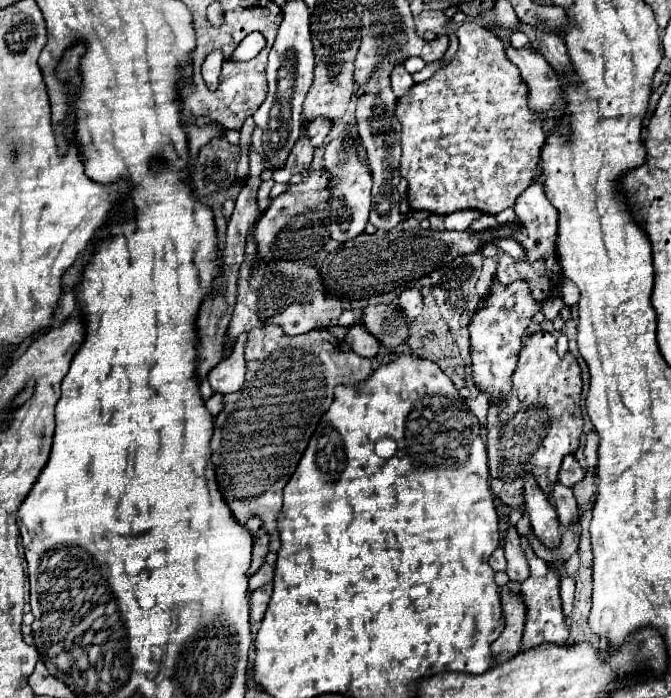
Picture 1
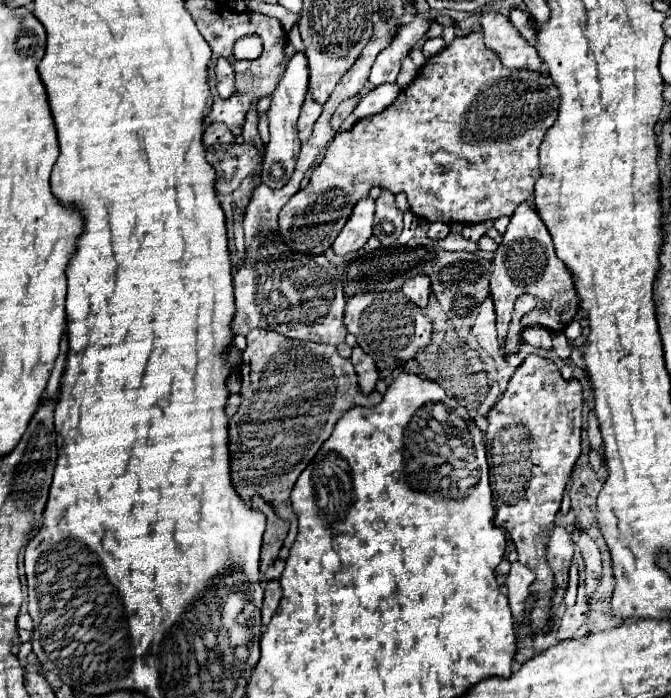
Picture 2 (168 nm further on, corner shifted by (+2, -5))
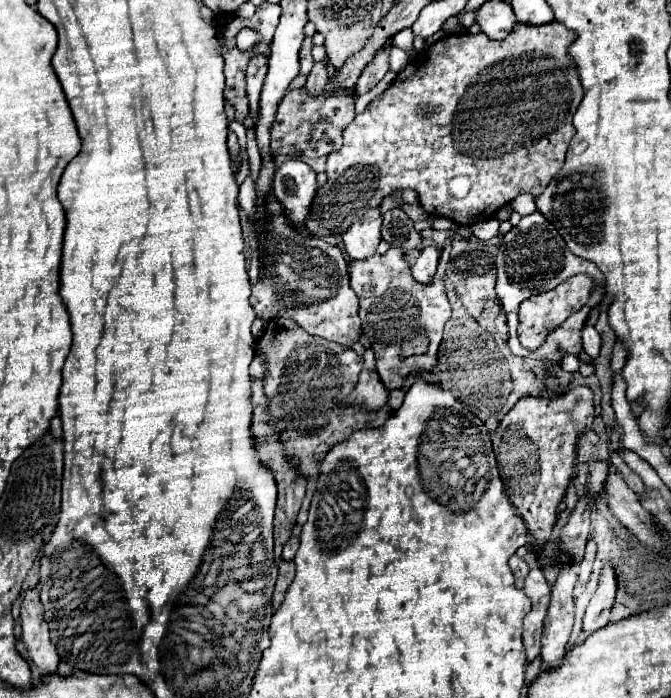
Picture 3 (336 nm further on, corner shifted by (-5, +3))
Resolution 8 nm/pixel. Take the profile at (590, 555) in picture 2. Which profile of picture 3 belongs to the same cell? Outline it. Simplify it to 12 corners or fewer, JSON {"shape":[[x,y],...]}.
{"shape":[[610,566],[584,614],[584,636],[608,624],[616,596]]}

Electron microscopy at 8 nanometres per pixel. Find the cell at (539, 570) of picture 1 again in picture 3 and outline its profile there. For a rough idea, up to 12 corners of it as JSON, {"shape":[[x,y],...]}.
{"shape":[[594,392],[522,396],[490,434],[506,494],[544,548]]}

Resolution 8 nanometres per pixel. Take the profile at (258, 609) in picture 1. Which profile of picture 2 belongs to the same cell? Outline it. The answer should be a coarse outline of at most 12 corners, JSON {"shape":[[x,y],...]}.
{"shape":[[279,580],[265,584],[263,626],[277,610],[281,592]]}

